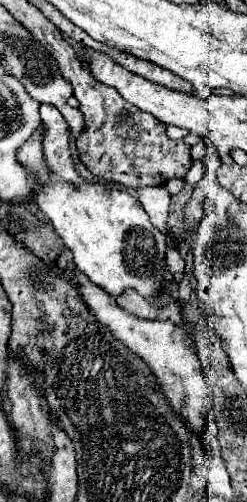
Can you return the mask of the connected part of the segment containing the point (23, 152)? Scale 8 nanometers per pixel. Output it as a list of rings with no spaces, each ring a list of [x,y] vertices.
[[[40,124],[36,132],[16,150],[16,160],[28,168],[28,172],[38,180],[46,182],[48,180],[48,166],[44,164],[44,154],[42,154],[42,138],[44,138],[44,126]]]

